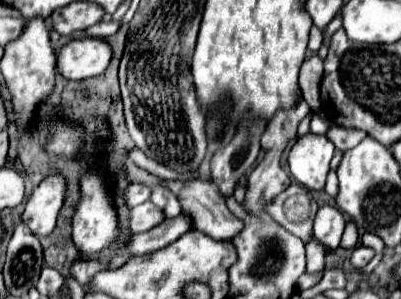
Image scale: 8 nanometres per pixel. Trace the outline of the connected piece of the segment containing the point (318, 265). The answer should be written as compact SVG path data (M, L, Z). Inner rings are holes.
M319 240L309 242L309 246L307 246L307 272L309 274L325 272L325 252L323 252Z

